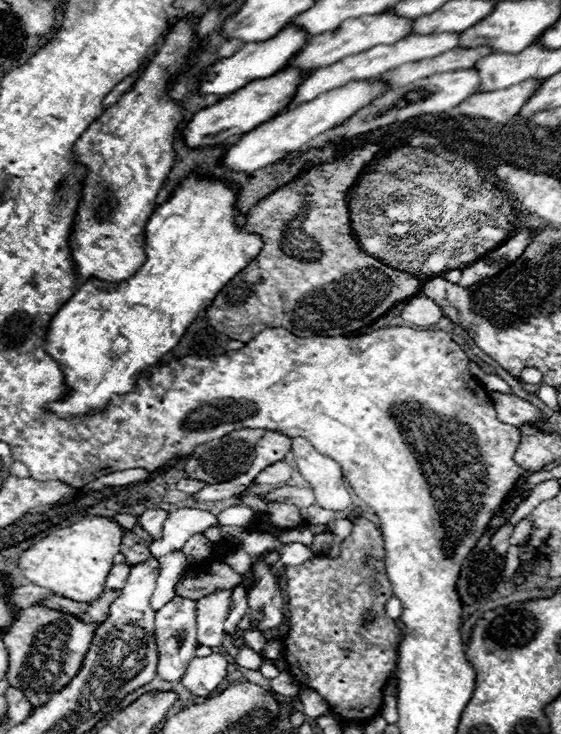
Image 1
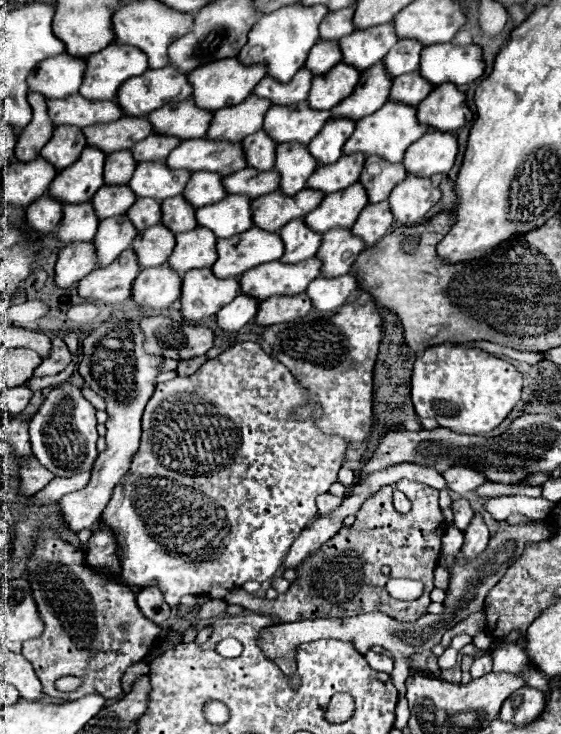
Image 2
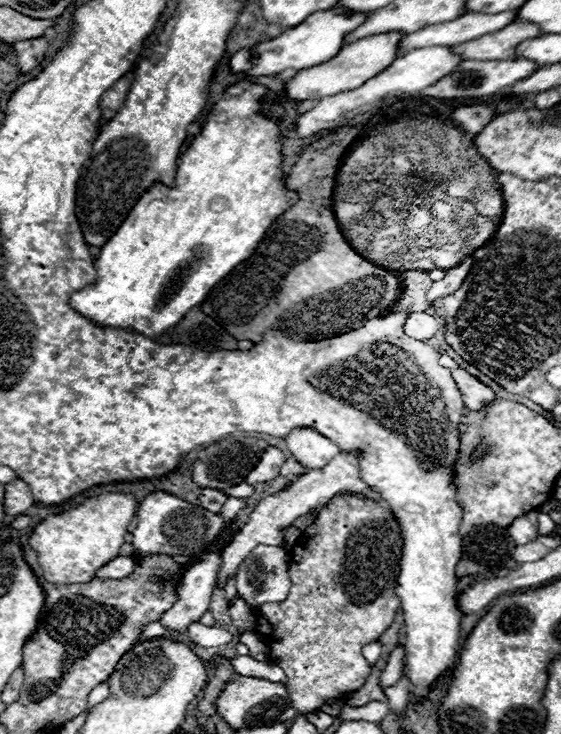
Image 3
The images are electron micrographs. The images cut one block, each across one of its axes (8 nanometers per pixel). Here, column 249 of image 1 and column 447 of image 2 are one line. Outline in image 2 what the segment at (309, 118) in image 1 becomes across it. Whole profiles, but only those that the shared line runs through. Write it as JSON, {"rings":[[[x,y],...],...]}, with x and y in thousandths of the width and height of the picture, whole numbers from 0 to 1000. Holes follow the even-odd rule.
{"rings":[[[781,177],[756,183],[749,193],[738,193],[720,210],[720,229],[727,237],[766,243],[791,237],[809,226],[816,210],[816,193],[809,183],[784,183]]]}

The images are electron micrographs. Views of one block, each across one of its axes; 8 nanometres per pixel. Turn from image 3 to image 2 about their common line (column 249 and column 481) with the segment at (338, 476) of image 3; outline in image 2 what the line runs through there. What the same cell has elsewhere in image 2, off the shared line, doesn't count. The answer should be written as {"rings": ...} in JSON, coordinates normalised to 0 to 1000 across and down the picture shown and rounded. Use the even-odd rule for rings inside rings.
{"rings":[[[845,703],[841,708],[841,717],[834,717],[834,722],[827,725],[827,744],[820,749],[820,755],[827,760],[852,760],[866,744],[870,744],[870,736],[873,736],[873,728],[870,728],[870,719],[859,708],[859,703]]]}

